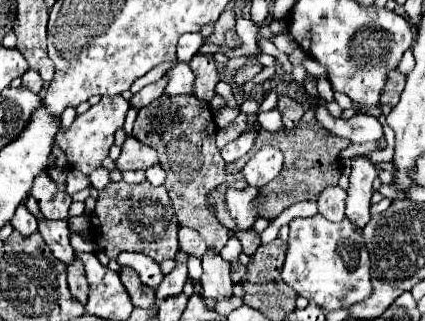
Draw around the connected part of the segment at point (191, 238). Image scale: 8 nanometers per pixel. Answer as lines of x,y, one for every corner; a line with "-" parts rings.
179,227
179,249
201,257
207,251
207,245
203,243
203,239
197,231
187,229
187,227

